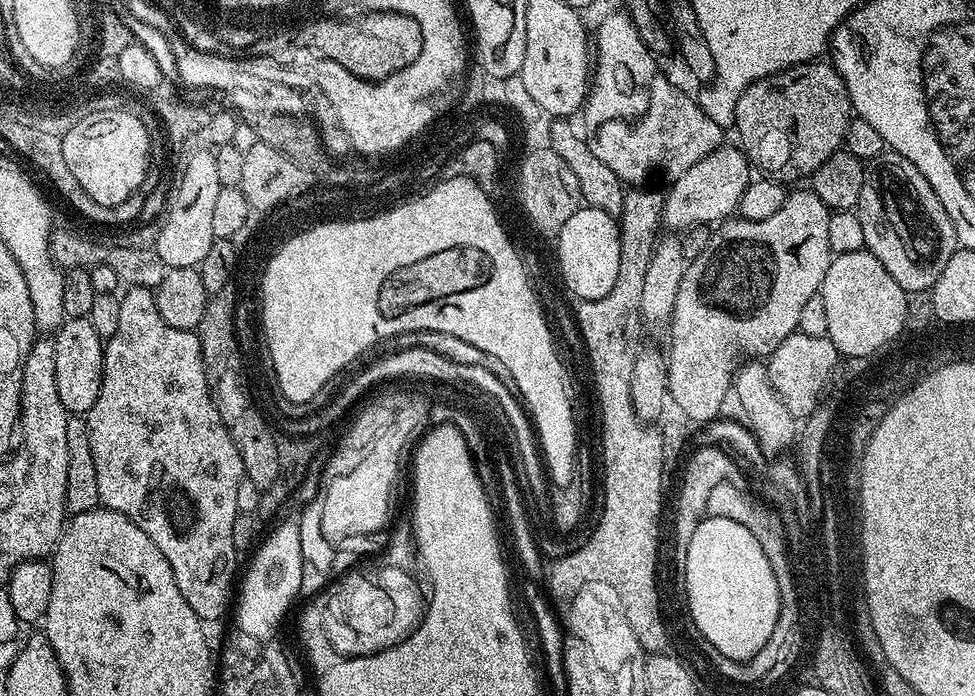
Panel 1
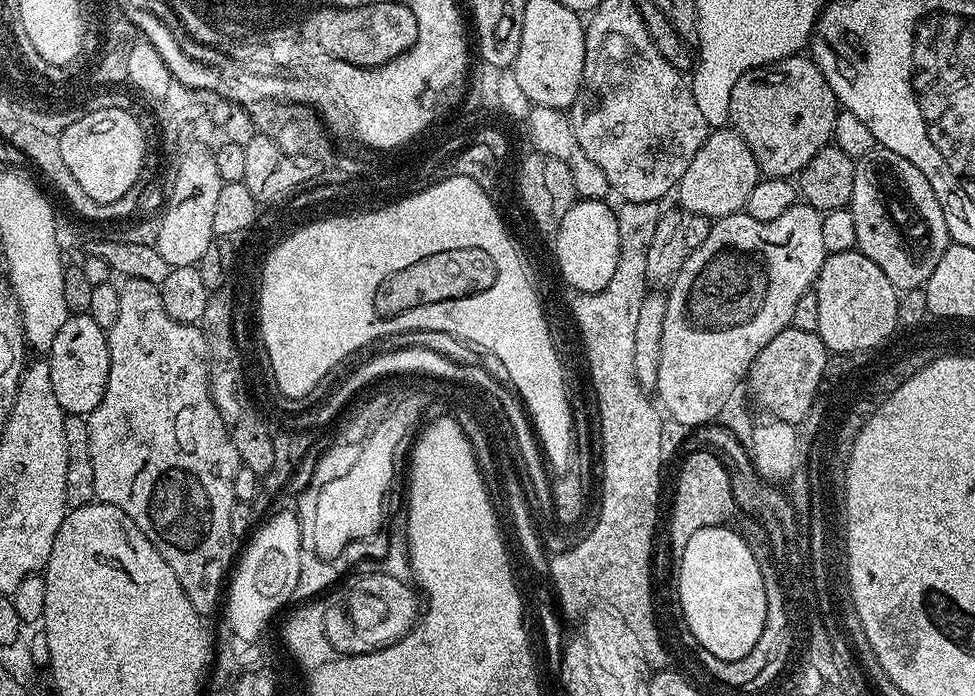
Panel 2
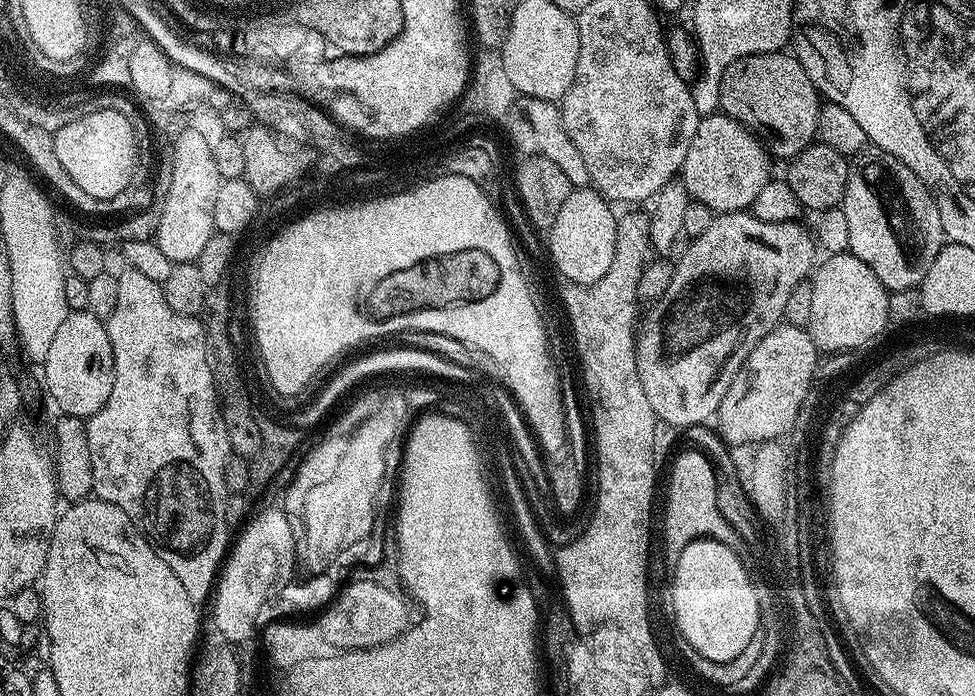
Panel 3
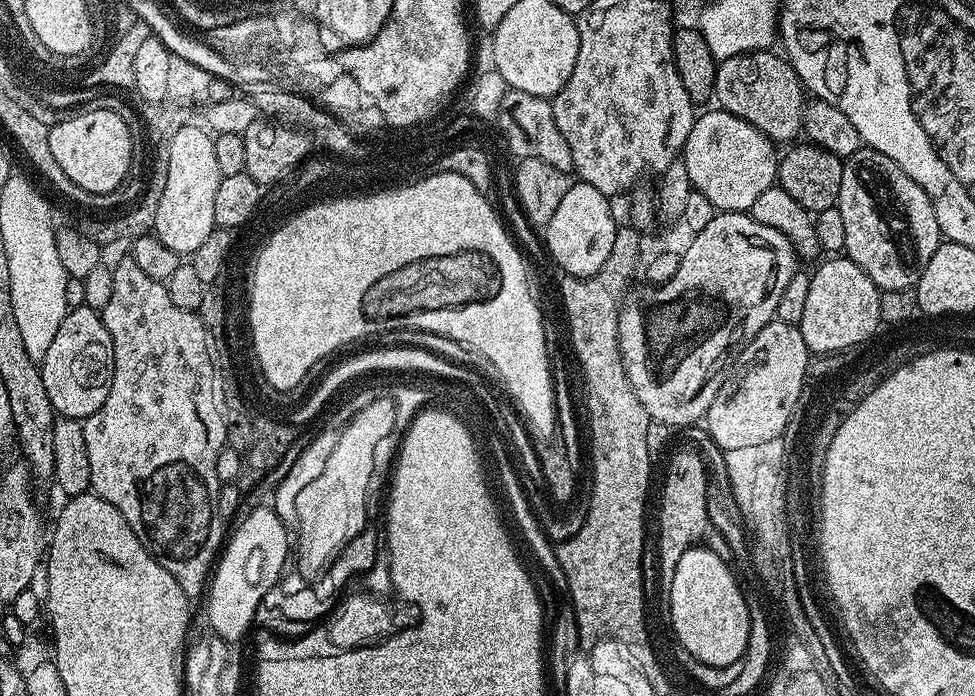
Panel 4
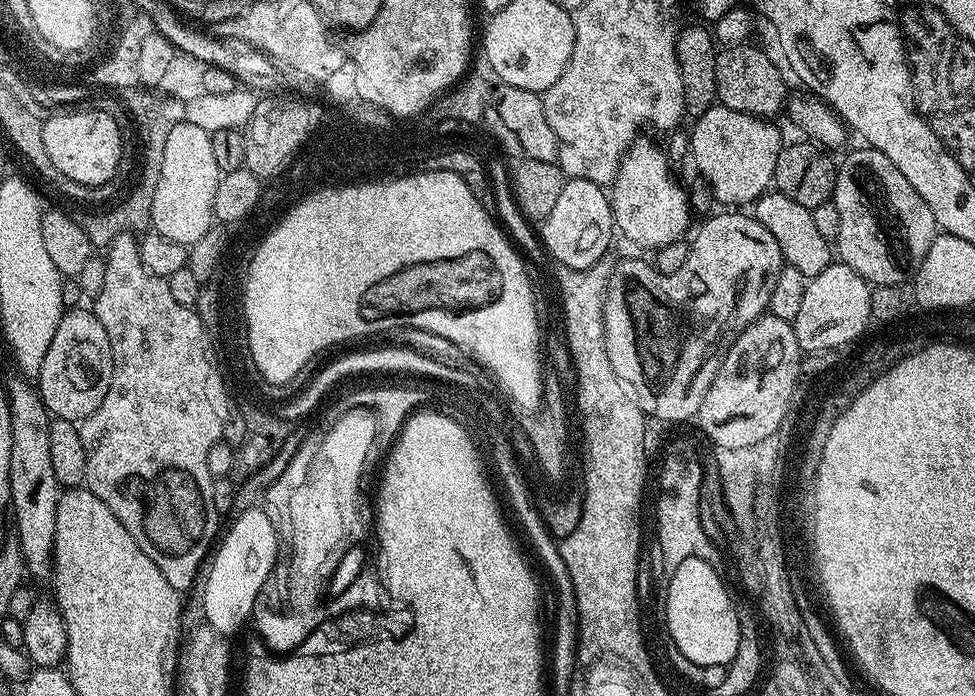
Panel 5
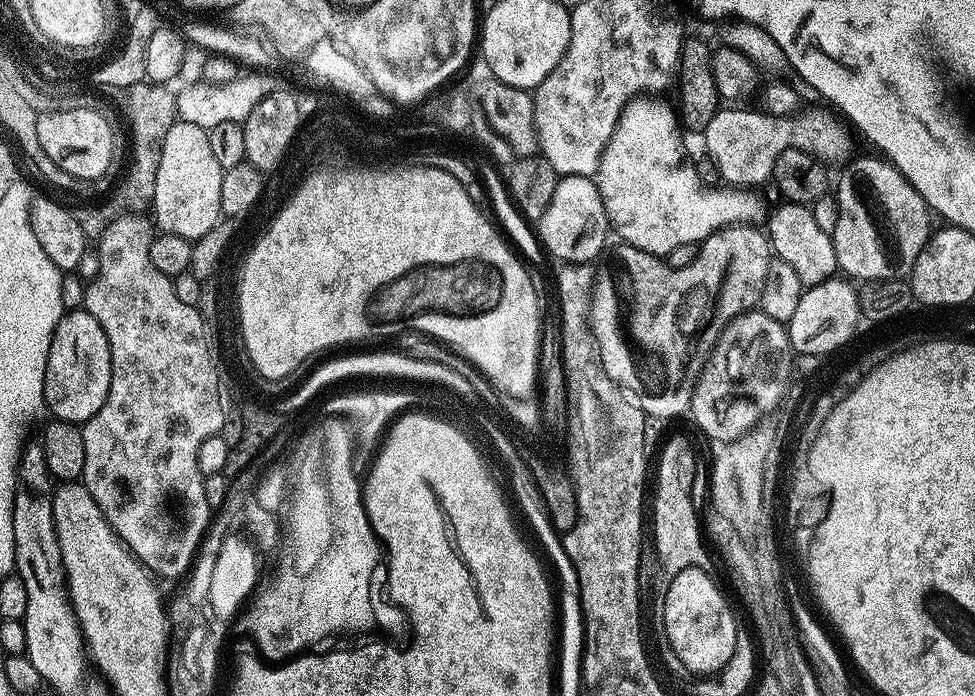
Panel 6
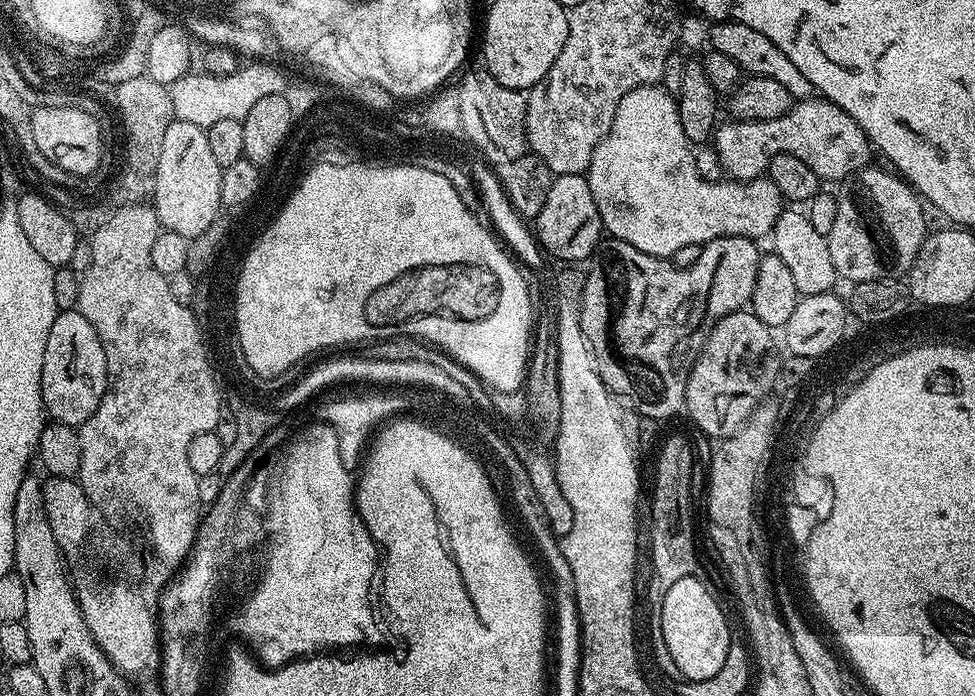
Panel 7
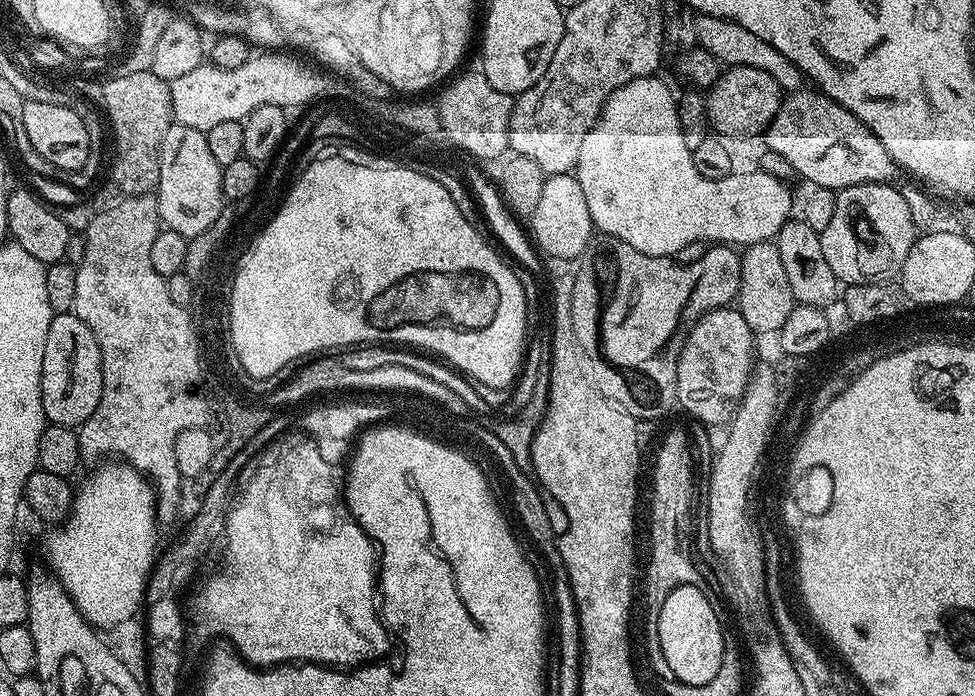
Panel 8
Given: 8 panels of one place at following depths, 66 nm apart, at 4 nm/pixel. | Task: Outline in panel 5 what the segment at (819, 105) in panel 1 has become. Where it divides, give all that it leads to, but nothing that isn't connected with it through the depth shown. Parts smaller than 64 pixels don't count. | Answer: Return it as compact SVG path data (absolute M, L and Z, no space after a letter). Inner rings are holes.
M751 43L734 44L717 51L717 94L716 99L723 107L739 112L749 112L751 116L761 118L776 118L785 111L786 101L790 95L790 88L784 85L784 76L776 69L776 64L760 48L751 48Z

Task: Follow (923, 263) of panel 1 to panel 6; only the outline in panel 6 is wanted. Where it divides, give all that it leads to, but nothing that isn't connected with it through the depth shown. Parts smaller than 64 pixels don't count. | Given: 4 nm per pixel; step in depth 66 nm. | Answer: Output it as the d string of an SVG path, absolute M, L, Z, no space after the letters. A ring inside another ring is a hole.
M860 156L849 159L847 163L843 165L844 168L840 172L840 181L835 181L834 195L838 202L838 226L834 226L834 230L830 233L832 241L834 242L834 254L836 255L836 267L845 277L852 277L854 279L874 279L874 280L903 280L911 277L912 267L914 262L918 258L918 254L922 254L922 250L926 246L928 237L932 235L934 231L933 213L930 211L928 204L918 194L918 190L914 190L914 186L907 178L900 173L892 164L887 160L876 156Z

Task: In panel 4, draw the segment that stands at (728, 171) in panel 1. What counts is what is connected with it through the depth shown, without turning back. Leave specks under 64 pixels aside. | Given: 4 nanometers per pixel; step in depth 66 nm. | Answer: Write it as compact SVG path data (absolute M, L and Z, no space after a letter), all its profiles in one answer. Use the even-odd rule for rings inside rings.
M723 110L715 111L701 111L692 124L682 153L686 174L690 174L693 189L699 195L701 192L717 213L748 212L762 190L777 183L778 152L773 141L750 126L750 122Z

